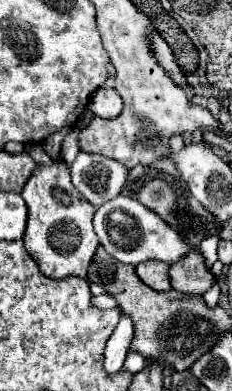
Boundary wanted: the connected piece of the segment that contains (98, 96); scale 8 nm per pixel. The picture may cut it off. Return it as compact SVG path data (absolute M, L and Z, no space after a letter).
M100 86L98 90L92 92L88 108L94 116L100 118L116 118L122 112L122 98L116 92L116 88L106 88Z

